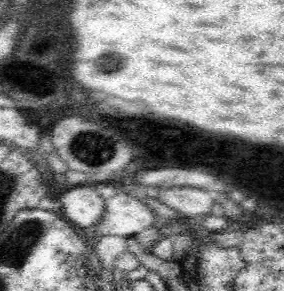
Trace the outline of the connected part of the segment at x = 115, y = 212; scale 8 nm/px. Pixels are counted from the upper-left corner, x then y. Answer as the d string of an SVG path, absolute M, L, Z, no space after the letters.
M119 193L106 200L106 210L98 224L90 230L94 235L132 237L158 225L158 215L132 196Z

